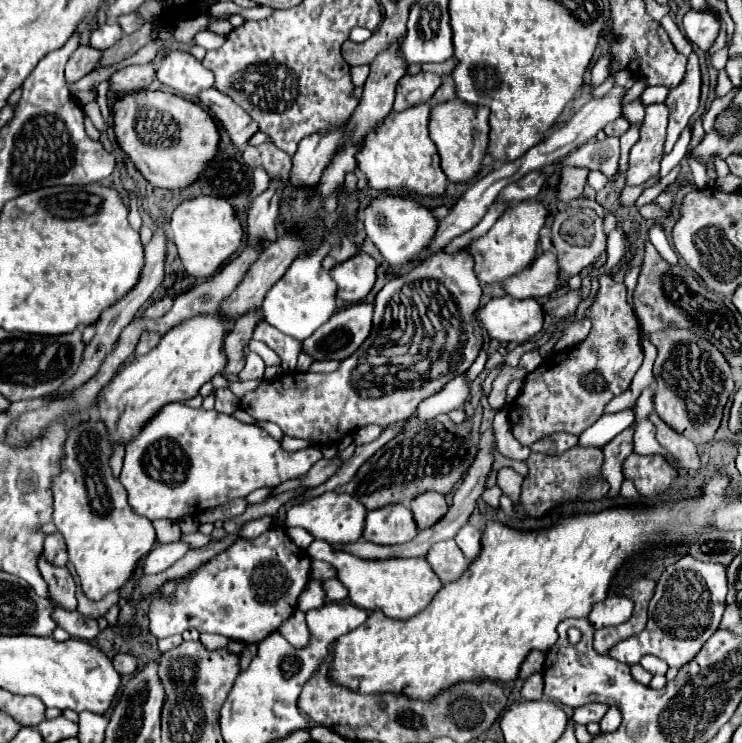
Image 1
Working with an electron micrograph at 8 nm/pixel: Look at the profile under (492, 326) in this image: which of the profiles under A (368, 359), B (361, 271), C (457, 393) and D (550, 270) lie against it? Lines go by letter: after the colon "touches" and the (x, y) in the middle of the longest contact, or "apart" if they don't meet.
A: touches (480, 322)
B: apart
C: apart
D: touches (522, 298)

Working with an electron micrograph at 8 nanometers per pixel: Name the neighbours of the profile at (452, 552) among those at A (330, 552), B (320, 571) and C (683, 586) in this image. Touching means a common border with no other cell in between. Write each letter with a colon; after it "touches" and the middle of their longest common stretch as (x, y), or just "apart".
A: touches (433, 570)
B: apart
C: apart

